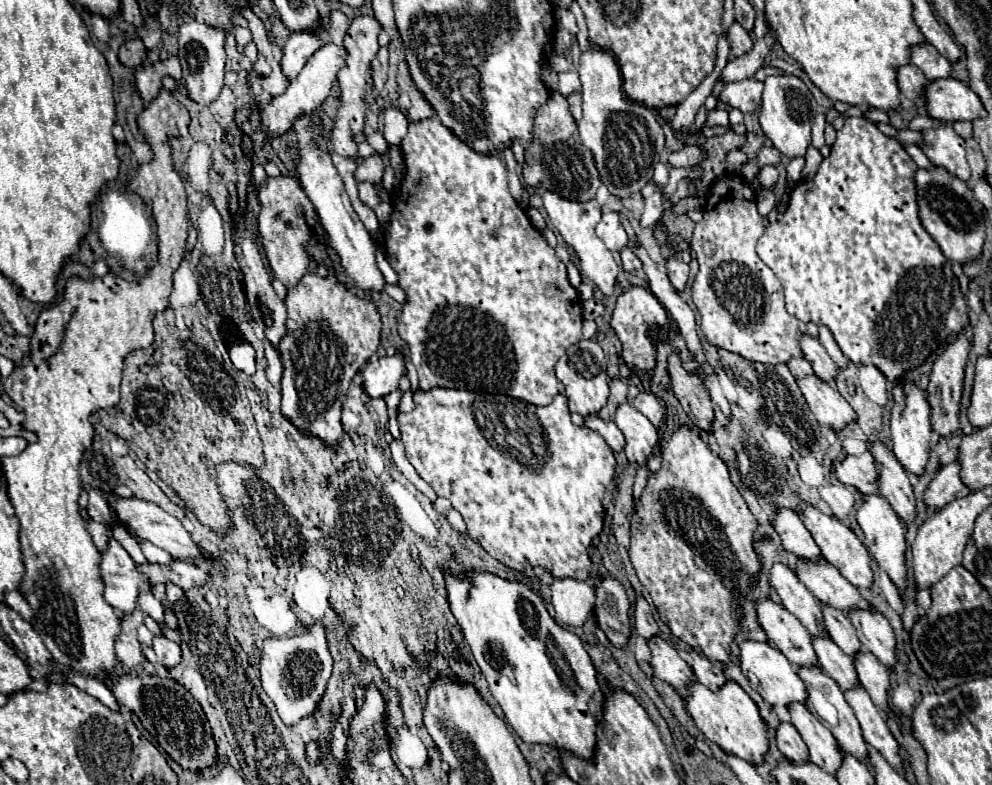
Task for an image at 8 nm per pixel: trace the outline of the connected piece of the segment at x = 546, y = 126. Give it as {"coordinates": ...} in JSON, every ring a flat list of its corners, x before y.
{"coordinates":[[550,92,548,102,544,102,540,110,536,110,532,146,526,148,524,158,524,180,528,186,536,188,540,182,544,182,544,186,554,190,556,194,578,202,586,202,596,196,600,174,596,170,592,152,580,142,576,120,570,112,566,96,562,96,560,92]]}

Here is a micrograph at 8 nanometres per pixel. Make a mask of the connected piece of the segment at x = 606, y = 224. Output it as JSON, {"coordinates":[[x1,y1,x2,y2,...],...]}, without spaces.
{"coordinates":[[616,212,602,214,602,220,596,226,596,234,608,246,608,250,620,250,628,244,628,234,624,226,620,224,620,218]]}

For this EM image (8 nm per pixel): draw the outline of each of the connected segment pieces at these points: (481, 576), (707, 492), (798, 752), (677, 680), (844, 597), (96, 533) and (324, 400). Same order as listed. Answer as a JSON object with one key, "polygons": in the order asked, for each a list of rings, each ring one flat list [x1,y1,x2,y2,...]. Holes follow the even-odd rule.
{"polygons":[[[442,570,444,586,448,594,450,610,472,648,472,654,488,680,490,692,506,714,516,734,528,744,550,744,554,748,566,748,580,758,592,758,596,744,596,724,602,718,602,692,596,678,596,670,586,654,582,640,562,626,548,614,544,600,526,584,510,582,490,572,468,570,452,574],[590,708,596,708,596,718]],[[686,424,678,426,670,440,662,446,662,468,650,474,648,484,636,500,632,516,632,544,630,560,644,588,650,592,660,620,670,626,672,634,702,650,708,660,726,662,732,638,738,632,738,614,734,608,742,604,750,580,760,570,758,556,752,548,756,518,748,510,738,488,732,484,728,466,720,456,714,456,710,446,694,434]],[[780,722,780,726,776,728,776,744,778,744,778,750,788,760,794,760,794,762,808,760,808,748,790,722]],[[652,636,648,640,648,648,652,652,650,666,656,678,672,684,676,690,684,690,692,682,692,668,680,658,672,644,660,636]],[[796,558,796,574,820,602,830,604,844,614,852,608,870,608,862,594,824,558,816,562]],[[88,520,88,532,92,534,92,540,94,540,94,544,96,544,98,550,104,550,104,546,108,546,110,534,108,534,108,528,104,524]],[[310,256,310,270,300,278,292,290,286,294,286,310,288,310,288,320,286,320,286,334,280,340,280,356,284,364,284,374,282,374,282,412,286,418,290,418,300,430,306,434,318,436,324,442,336,446,338,440,342,438,342,424,340,424,340,410,342,402,346,396,346,390,356,376,356,372,368,362,370,356,376,354,380,346,380,334,382,334,382,320,380,312,370,298,360,298,354,292,348,290,344,282,338,280,334,272,328,276,318,276,316,270,316,260]]]}

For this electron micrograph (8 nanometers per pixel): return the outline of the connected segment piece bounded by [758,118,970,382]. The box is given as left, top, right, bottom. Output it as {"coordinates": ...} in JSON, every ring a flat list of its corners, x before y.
{"coordinates":[[846,118,844,128,838,132,838,138,830,148,830,156,824,158,816,176,812,180,802,180,796,184,796,188,790,194,790,202,788,202,788,208,786,208,782,220,776,224,770,224,764,232,764,236,758,240,758,256,778,276,778,280,784,288,786,310,802,322,814,322,814,324,828,326,830,332,834,334,840,350,844,352,844,356,848,360,852,360,854,364,874,364,892,382,898,380,904,372,920,366,936,348,944,346,950,340,950,336,964,330,964,326,968,326,968,322,970,322,968,320,968,306,966,306,966,300,958,288,958,280,946,280,946,276,944,276,944,266,948,260,944,258,938,244,930,238,930,234,920,224,916,192,914,192,916,168,918,166,906,154,904,146,896,138,884,136,876,128,876,124,868,122,866,118]]}

